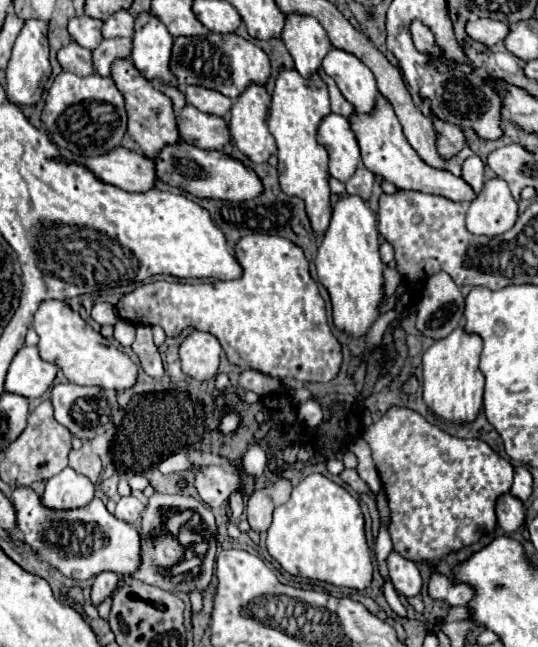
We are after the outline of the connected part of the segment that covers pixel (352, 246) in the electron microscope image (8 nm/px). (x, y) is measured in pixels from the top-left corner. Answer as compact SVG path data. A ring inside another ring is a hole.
M344 194L332 206L332 218L318 248L316 270L320 282L330 294L334 324L352 338L366 336L372 322L376 322L380 316L384 264L378 254L376 214L360 196Z

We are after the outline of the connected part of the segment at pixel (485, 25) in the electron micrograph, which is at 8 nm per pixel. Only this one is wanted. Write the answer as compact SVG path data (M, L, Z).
M480 18L480 20L470 20L466 24L466 34L472 40L482 42L486 46L492 46L492 44L504 40L508 32L510 32L508 24L500 24L498 20L484 20L484 18Z

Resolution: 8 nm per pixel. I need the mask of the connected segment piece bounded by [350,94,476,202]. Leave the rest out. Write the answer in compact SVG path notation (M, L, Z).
M382 94L376 96L376 106L372 112L368 112L368 114L354 112L352 114L350 128L358 140L358 146L362 152L362 164L368 170L372 170L376 176L394 184L396 188L418 190L418 192L426 192L426 194L442 194L444 198L454 200L454 202L474 200L476 194L472 192L472 188L462 178L456 178L454 174L450 174L446 170L436 170L418 158L414 148L404 138L402 126L398 122L392 106L388 104L388 100Z

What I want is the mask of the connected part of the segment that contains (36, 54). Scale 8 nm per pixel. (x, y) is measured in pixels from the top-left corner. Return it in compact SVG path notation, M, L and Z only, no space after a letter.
M28 20L14 44L8 68L6 68L6 94L16 106L36 106L44 94L44 86L50 78L48 60L48 24L42 20Z

